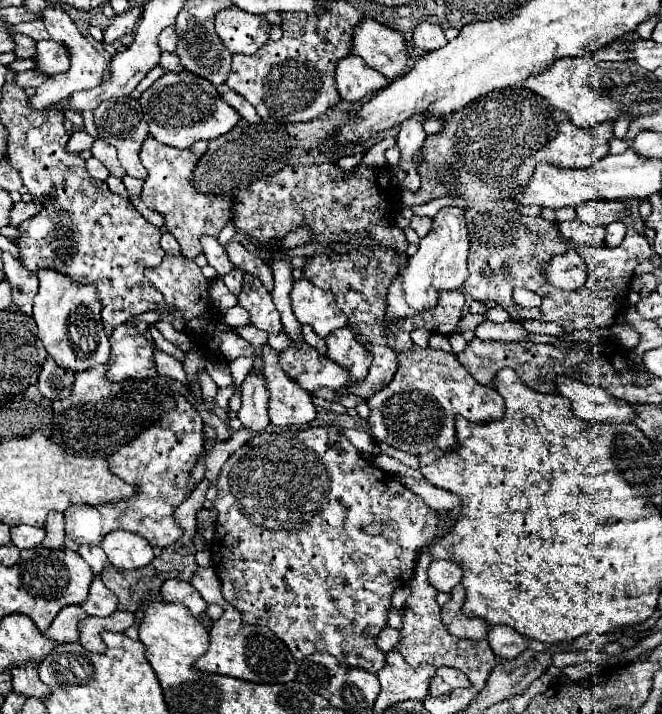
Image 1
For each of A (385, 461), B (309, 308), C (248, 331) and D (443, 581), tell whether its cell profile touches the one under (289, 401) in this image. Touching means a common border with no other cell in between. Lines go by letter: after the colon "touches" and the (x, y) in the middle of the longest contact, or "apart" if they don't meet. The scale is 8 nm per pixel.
A: apart
B: apart
C: touches (261, 348)
D: apart

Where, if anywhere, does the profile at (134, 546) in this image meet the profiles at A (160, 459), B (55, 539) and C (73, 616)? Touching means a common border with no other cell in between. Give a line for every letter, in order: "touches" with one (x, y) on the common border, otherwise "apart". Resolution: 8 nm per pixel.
A: touches (127, 531)
B: apart
C: apart

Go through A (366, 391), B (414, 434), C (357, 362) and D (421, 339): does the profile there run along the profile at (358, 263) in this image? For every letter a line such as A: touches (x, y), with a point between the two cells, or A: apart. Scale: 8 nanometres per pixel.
A: touches (383, 344)
B: touches (406, 349)
C: touches (355, 336)
D: touches (410, 335)

